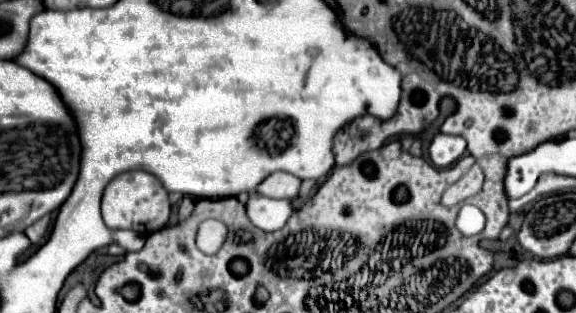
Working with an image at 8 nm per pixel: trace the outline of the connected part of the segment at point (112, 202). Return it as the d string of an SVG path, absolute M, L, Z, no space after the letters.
M131 171L131 173L121 173L105 187L101 213L109 229L133 229L147 237L149 233L165 227L165 223L169 221L171 203L169 203L167 191L153 175L143 171Z

